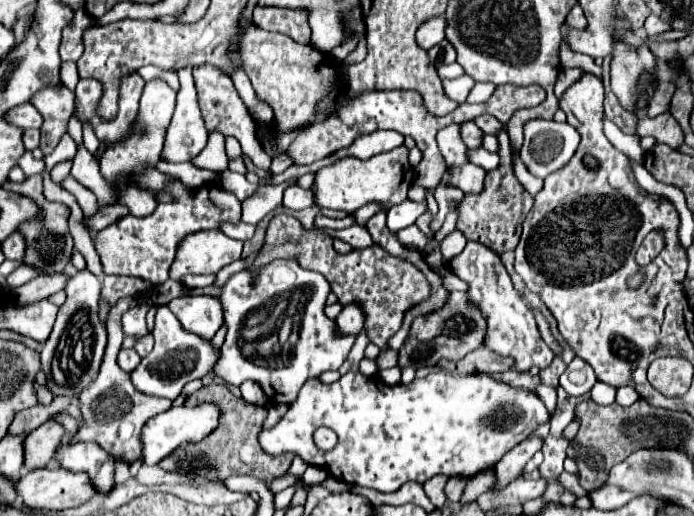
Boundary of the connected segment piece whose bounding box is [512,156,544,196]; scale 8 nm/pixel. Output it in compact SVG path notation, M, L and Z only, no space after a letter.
M520 156L512 158L512 170L514 170L514 176L518 178L518 182L520 182L520 184L522 184L522 186L532 194L532 196L536 196L536 194L542 190L544 180L540 180L540 178L532 176L532 174L526 170L526 166L522 164Z

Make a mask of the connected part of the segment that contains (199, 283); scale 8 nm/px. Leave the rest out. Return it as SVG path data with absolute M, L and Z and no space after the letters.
M210 274L210 276L186 276L186 280L182 280L182 284L188 288L204 288L204 286L214 284L214 280L216 280L214 274Z

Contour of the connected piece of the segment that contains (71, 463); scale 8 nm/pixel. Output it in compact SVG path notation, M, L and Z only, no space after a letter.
M92 442L62 444L56 452L56 462L70 472L86 472L94 486L106 494L114 486L114 456Z

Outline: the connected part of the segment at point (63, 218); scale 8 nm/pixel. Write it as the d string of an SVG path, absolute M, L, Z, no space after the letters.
M30 176L20 184L12 184L10 188L12 192L26 196L30 200L34 200L40 208L38 220L30 220L30 222L22 222L18 226L18 232L24 236L26 240L26 252L22 262L26 266L32 266L34 270L46 274L46 276L54 276L54 274L62 274L64 268L70 264L72 252L74 252L74 240L72 234L68 232L68 216L70 216L70 208L64 204L56 204L56 202L48 202L42 194L42 178L40 176Z

